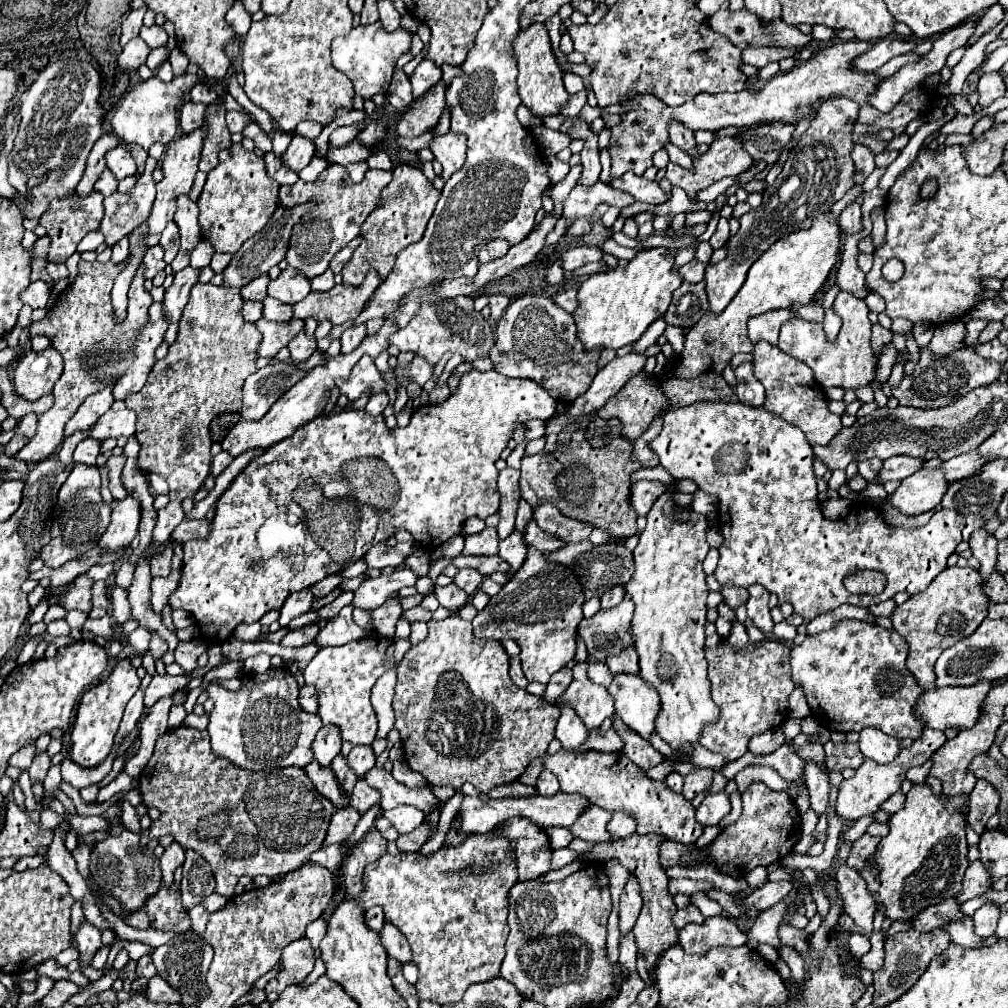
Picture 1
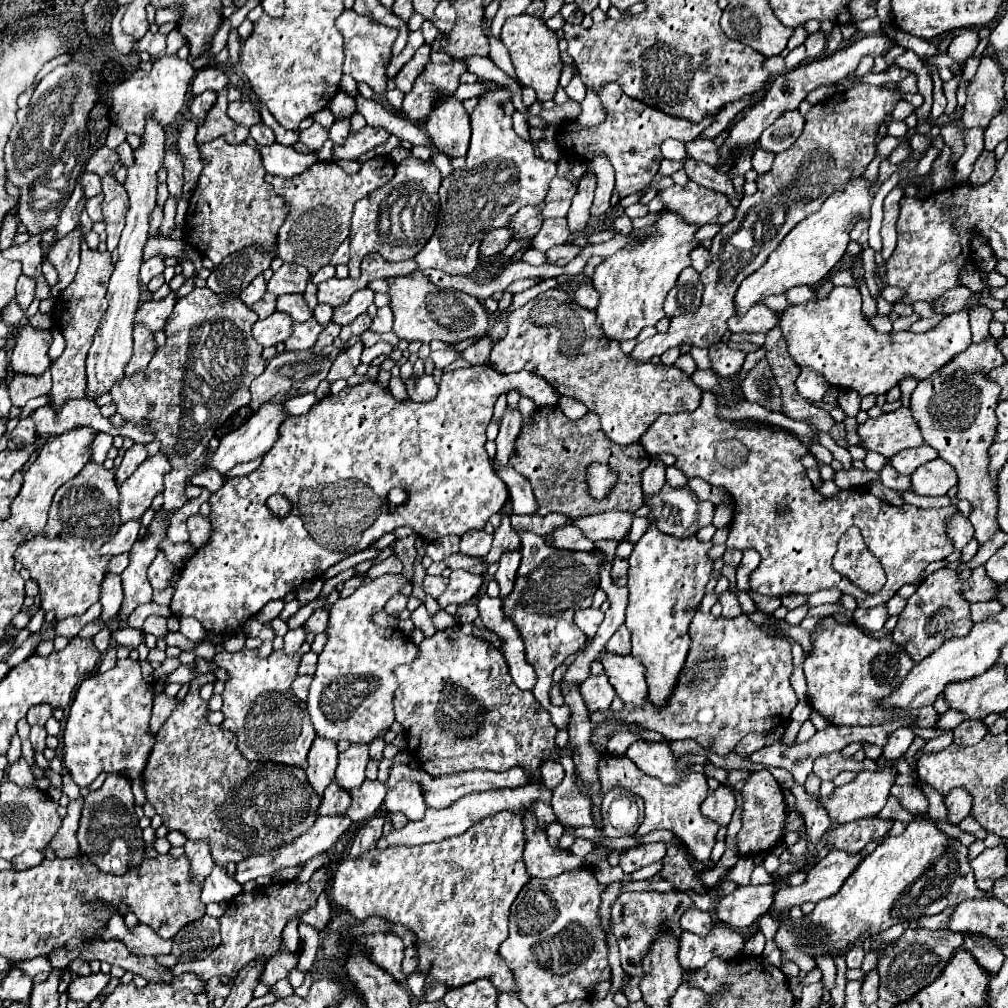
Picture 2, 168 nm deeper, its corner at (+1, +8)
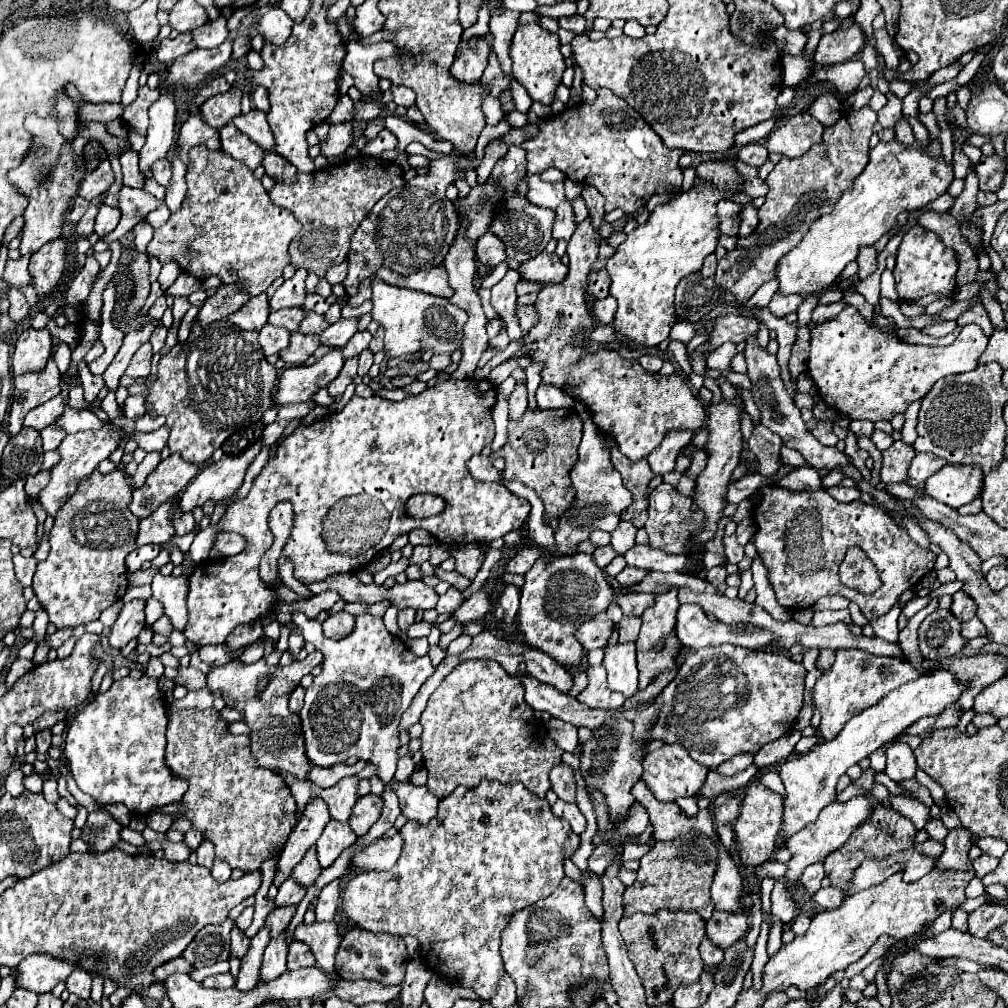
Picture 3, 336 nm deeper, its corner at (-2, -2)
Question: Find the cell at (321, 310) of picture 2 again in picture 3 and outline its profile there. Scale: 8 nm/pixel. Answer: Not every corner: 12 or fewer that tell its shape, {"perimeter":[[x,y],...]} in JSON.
{"perimeter":[[348,295],[336,299],[326,311],[326,321],[336,323],[340,319],[342,305],[348,301]]}

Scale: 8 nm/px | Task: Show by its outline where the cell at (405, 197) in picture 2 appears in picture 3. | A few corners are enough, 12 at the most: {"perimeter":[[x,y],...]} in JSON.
{"perimeter":[[452,151],[386,193],[352,235],[348,275],[444,263],[458,231],[446,189],[470,167]]}

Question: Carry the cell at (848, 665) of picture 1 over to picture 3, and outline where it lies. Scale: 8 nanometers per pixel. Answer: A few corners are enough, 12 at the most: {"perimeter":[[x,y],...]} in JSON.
{"perimeter":[[856,649],[814,687],[820,733],[876,705],[918,671]]}

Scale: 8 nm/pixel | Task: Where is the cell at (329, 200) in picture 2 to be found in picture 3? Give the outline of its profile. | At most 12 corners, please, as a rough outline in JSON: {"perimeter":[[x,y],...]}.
{"perimeter":[[362,155],[276,183],[302,225],[292,265],[324,277],[400,165]]}

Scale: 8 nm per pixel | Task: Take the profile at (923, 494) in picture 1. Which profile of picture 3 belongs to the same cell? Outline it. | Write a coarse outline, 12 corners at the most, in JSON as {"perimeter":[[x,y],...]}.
{"perimeter":[[944,465],[926,495],[958,509],[980,497],[976,465]]}

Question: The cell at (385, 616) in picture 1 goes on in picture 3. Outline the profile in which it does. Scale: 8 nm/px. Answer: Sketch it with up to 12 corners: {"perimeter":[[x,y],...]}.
{"perimeter":[[404,609],[398,613],[400,631],[416,621],[416,609]]}

